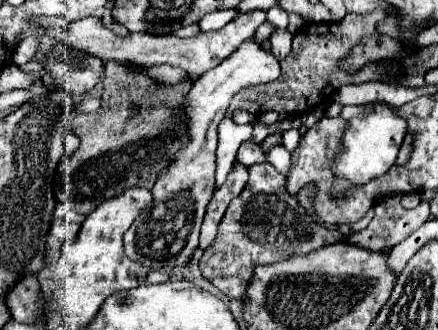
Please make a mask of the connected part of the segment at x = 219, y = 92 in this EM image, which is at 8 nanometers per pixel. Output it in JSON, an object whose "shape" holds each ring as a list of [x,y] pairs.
{"shape":[[[248,39],[232,57],[224,59],[216,69],[204,73],[184,99],[184,115],[188,129],[188,145],[174,157],[170,169],[160,173],[152,187],[152,205],[142,209],[140,217],[124,233],[124,251],[132,261],[140,261],[144,267],[174,269],[188,265],[194,251],[198,249],[198,235],[204,217],[204,209],[214,193],[214,171],[216,171],[216,127],[226,115],[230,99],[244,87],[270,83],[280,75],[278,59],[266,53],[256,41]]]}

